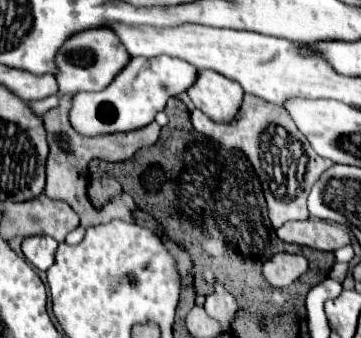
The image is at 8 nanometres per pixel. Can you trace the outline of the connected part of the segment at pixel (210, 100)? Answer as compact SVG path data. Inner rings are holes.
M198 70L196 82L186 90L198 110L216 122L234 120L242 104L242 86L218 72Z

